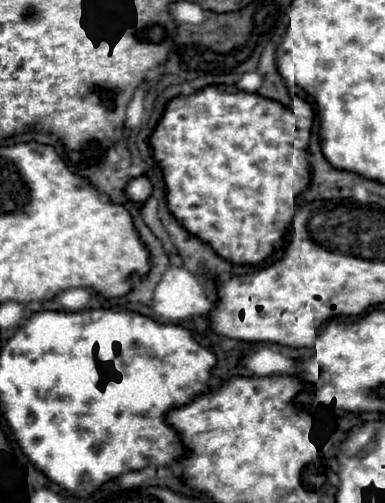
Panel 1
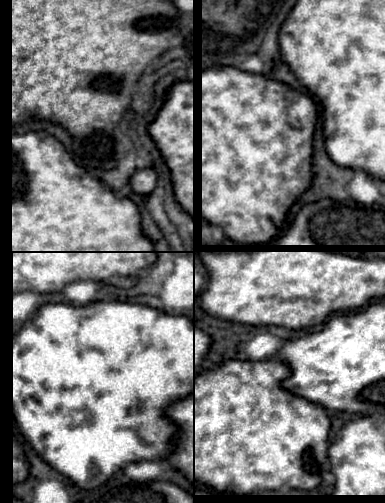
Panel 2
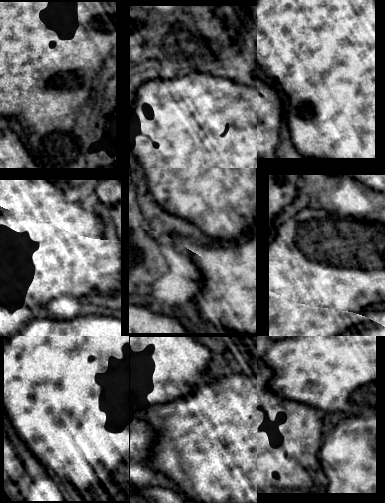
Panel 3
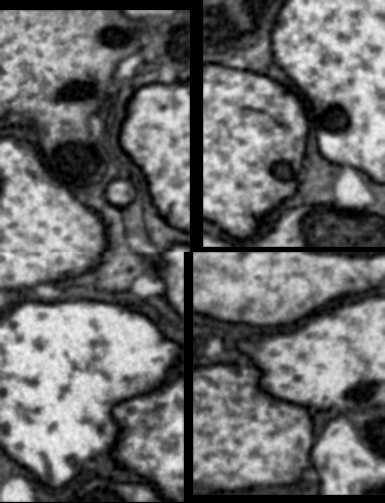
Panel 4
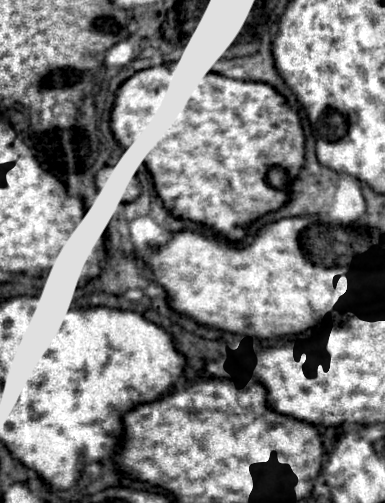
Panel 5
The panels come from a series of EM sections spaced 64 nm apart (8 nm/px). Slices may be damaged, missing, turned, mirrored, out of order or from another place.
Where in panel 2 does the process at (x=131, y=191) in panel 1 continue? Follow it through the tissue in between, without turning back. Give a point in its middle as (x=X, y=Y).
(x=144, y=181)

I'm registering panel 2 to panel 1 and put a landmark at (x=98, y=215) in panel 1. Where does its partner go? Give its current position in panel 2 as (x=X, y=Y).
(x=109, y=205)

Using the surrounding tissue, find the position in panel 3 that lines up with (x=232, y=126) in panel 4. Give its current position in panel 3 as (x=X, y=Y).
(x=213, y=133)

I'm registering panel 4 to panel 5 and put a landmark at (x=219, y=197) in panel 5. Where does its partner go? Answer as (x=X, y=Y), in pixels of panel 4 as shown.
(x=222, y=188)

